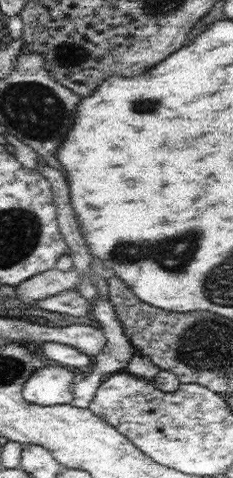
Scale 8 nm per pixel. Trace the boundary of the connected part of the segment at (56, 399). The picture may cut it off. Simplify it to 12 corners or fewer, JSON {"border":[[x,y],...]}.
{"border":[[36,370],[23,385],[26,401],[64,405],[73,400],[74,372]]}

